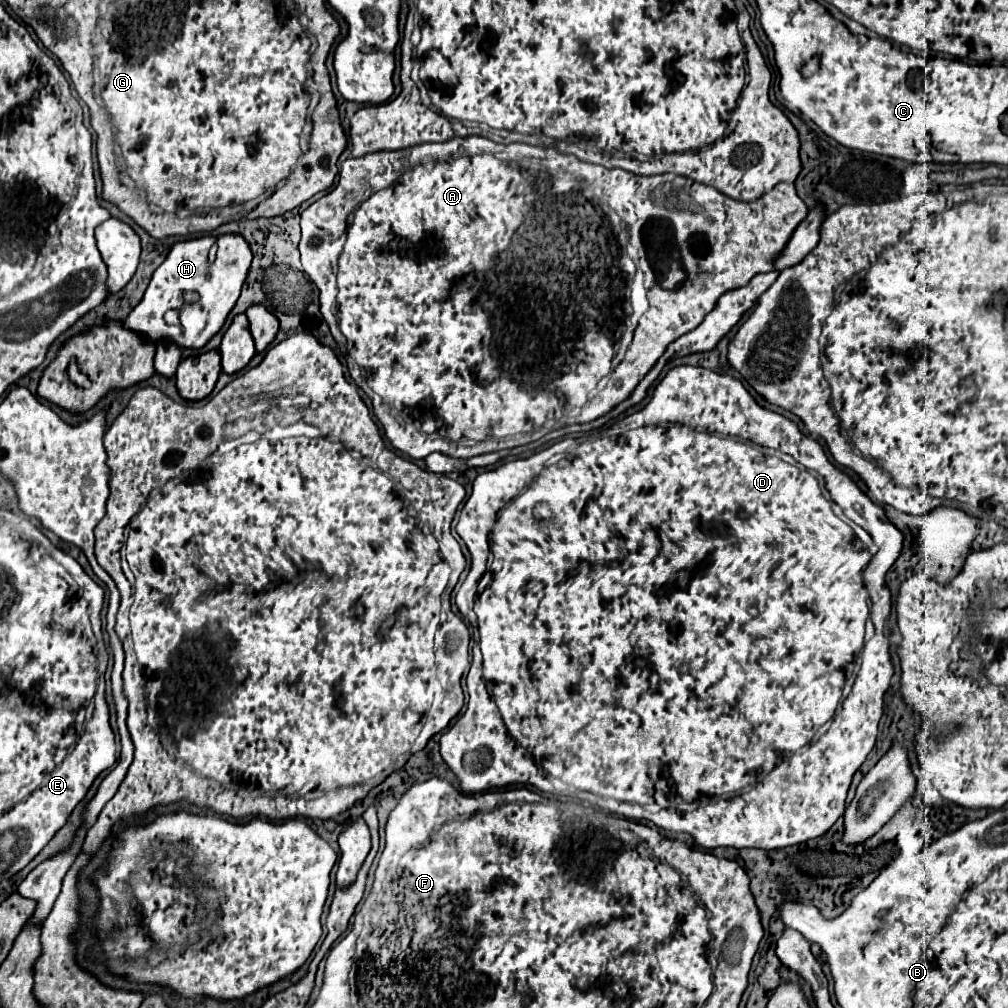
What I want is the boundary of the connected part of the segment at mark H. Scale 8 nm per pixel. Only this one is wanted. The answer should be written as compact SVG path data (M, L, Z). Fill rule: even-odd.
M221 235L221 237L199 237L189 241L179 241L171 247L167 259L157 267L153 279L141 299L141 303L129 313L123 321L129 331L135 331L145 341L169 341L179 349L201 349L207 341L223 327L229 311L235 307L239 299L239 291L247 277L251 265L251 251L247 241L241 235ZM217 245L217 259L213 265L207 261L209 249ZM195 291L199 299L195 303L187 303L185 295ZM169 309L181 311L179 325L167 325L163 321L163 313Z

